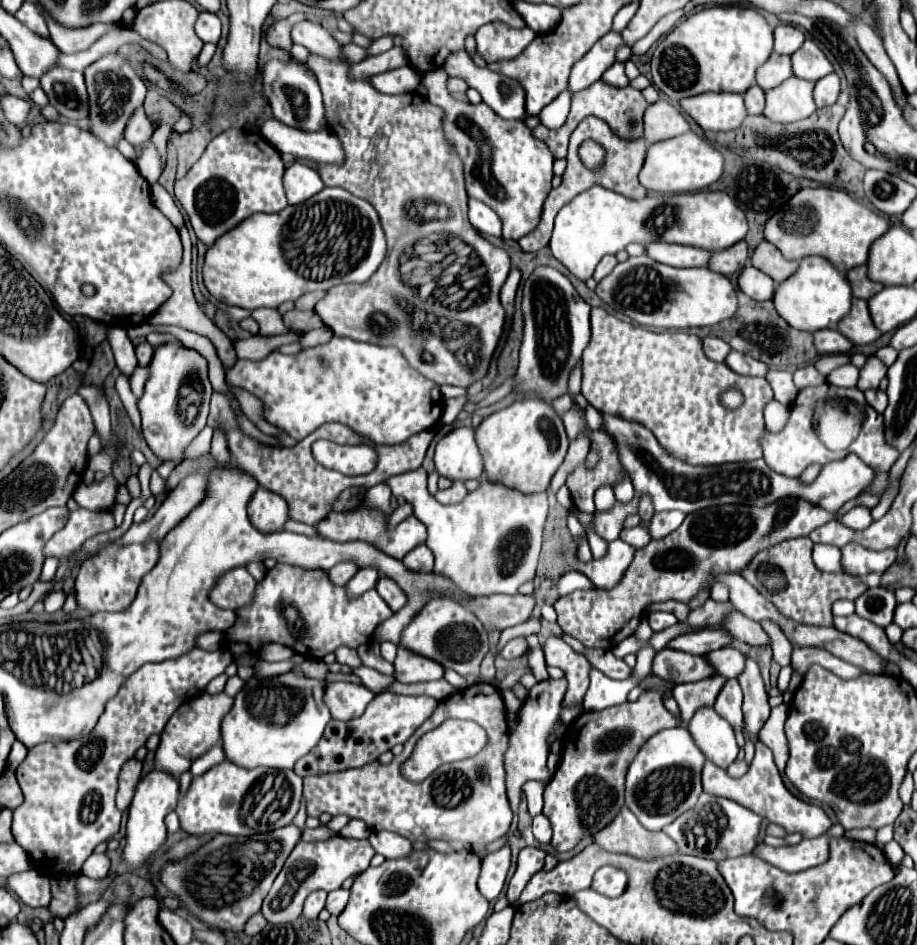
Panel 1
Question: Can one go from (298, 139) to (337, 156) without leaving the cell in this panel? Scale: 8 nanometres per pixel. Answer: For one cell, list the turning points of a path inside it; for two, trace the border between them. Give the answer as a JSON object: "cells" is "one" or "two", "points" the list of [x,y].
{"cells":"one","points":[[317,149]]}

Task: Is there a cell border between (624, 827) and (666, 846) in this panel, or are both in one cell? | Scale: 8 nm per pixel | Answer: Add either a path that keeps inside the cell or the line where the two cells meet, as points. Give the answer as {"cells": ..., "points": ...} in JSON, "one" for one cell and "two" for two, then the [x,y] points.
{"cells":"one","points":[[644,841]]}

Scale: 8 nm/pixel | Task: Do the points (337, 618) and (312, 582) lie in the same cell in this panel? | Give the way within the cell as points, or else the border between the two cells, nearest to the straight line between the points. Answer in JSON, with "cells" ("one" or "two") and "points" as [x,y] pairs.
{"cells":"one","points":[[331,625]]}

